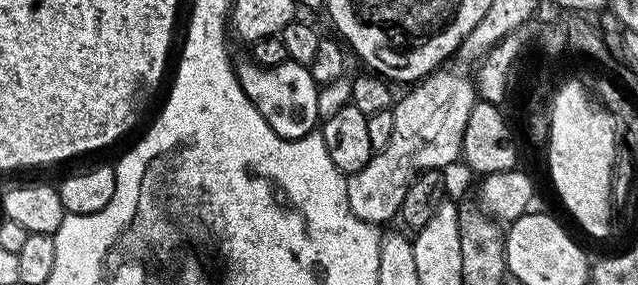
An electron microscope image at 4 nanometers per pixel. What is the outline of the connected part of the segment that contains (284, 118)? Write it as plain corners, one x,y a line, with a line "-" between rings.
250,59
234,66
245,95
252,101
253,107
261,113
265,123
285,140
299,140
307,133
316,132
320,124
319,93
320,86
315,84
310,68
299,65
293,60
285,60
277,67
265,68
256,65

